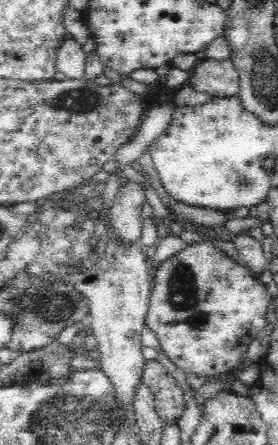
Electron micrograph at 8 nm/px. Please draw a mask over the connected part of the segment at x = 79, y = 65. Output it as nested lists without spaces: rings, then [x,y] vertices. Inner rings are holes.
[[[65,32],[56,52],[56,68],[69,79],[83,79],[86,70],[86,58],[83,45]]]

